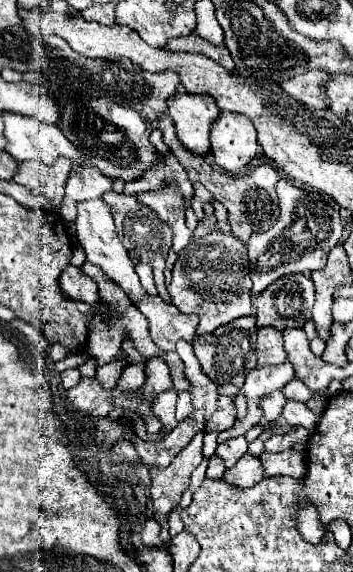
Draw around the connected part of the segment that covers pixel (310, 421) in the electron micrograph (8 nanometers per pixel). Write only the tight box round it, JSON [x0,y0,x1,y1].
[282,400,320,428]

